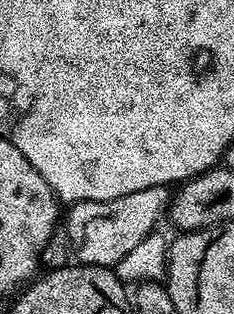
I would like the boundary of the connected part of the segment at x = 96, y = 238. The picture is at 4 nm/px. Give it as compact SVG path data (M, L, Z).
M150 187L149 189L141 189L137 193L129 193L125 197L121 197L120 199L114 199L113 201L81 201L80 203L70 204L68 213L65 215L65 223L67 219L67 239L71 242L71 247L75 250L75 255L80 264L86 265L88 267L110 267L114 268L117 263L121 261L122 258L125 257L126 254L130 254L133 252L133 249L137 248L137 245L140 245L145 238L149 237L156 230L155 227L159 223L159 218L164 218L165 212L168 210L169 204L172 202L173 195L170 195L170 190L167 187Z

